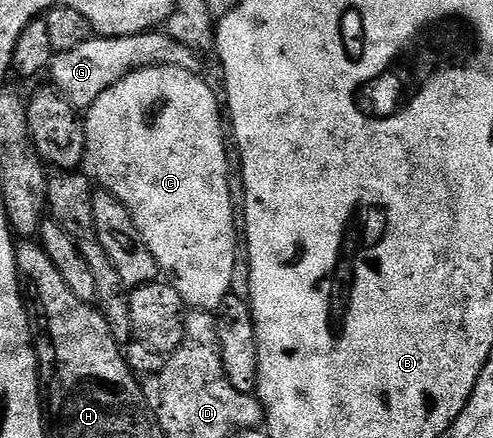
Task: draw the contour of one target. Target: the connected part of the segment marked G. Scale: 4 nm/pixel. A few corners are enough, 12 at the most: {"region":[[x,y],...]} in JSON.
{"region":[[166,30],[95,35],[57,53],[48,76],[89,110],[129,72],[201,73],[189,43]]}

